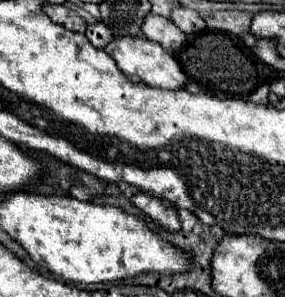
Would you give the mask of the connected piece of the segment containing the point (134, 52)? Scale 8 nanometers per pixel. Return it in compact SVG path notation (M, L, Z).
M117 36L113 38L107 46L105 46L105 52L117 62L117 66L129 74L129 76L137 76L139 80L143 80L145 84L149 86L155 86L155 88L165 88L165 90L177 90L185 84L185 74L181 72L177 60L167 54L157 42L151 42L147 38L141 38L141 36Z

